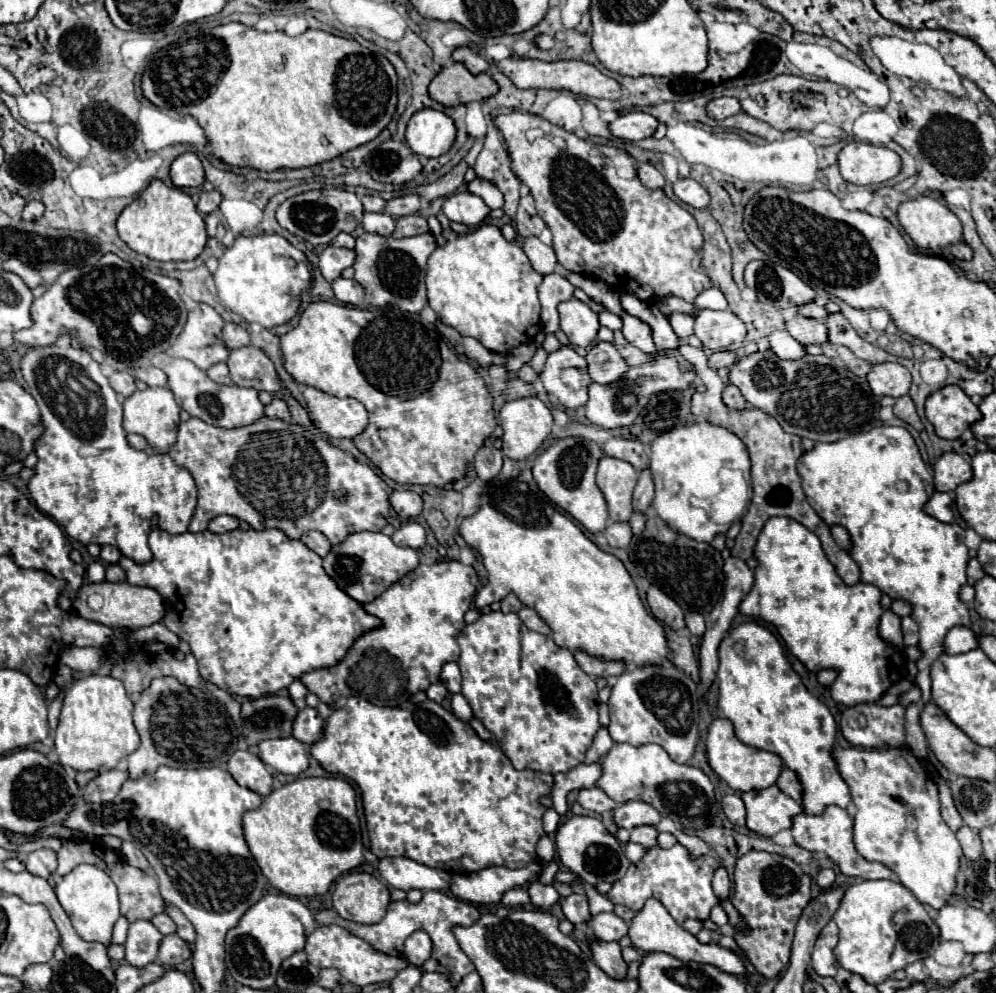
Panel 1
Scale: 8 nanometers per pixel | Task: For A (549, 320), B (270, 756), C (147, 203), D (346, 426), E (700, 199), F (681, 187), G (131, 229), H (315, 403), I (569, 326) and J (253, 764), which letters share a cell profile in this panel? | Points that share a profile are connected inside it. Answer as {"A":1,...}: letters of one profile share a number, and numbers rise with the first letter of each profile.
{"A":1,"B":2,"C":3,"D":4,"E":5,"F":5,"G":3,"H":4,"I":6,"J":7}

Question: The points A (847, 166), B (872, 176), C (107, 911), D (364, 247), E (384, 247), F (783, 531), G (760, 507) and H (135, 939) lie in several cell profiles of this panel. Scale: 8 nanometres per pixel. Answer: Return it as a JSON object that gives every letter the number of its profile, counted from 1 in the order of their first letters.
{"A":1,"B":1,"C":2,"D":3,"E":3,"F":4,"G":5,"H":6}

